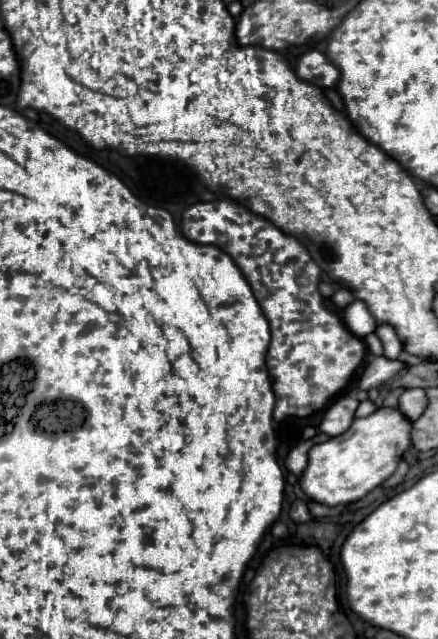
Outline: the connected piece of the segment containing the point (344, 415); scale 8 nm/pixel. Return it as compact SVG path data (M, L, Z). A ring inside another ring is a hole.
M341 396L335 404L329 406L329 410L325 412L323 422L319 424L319 432L327 434L327 436L337 436L343 434L351 422L353 422L353 412L357 408L359 400L351 398L351 396Z

